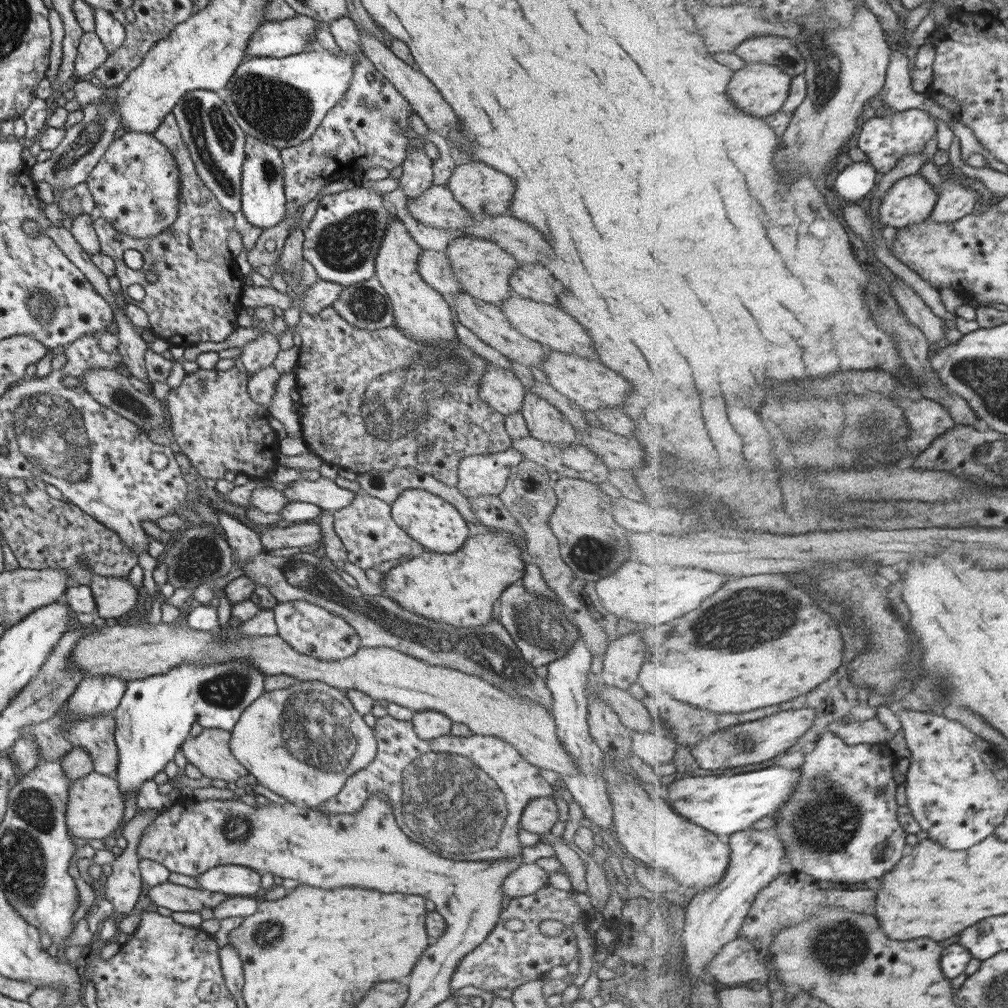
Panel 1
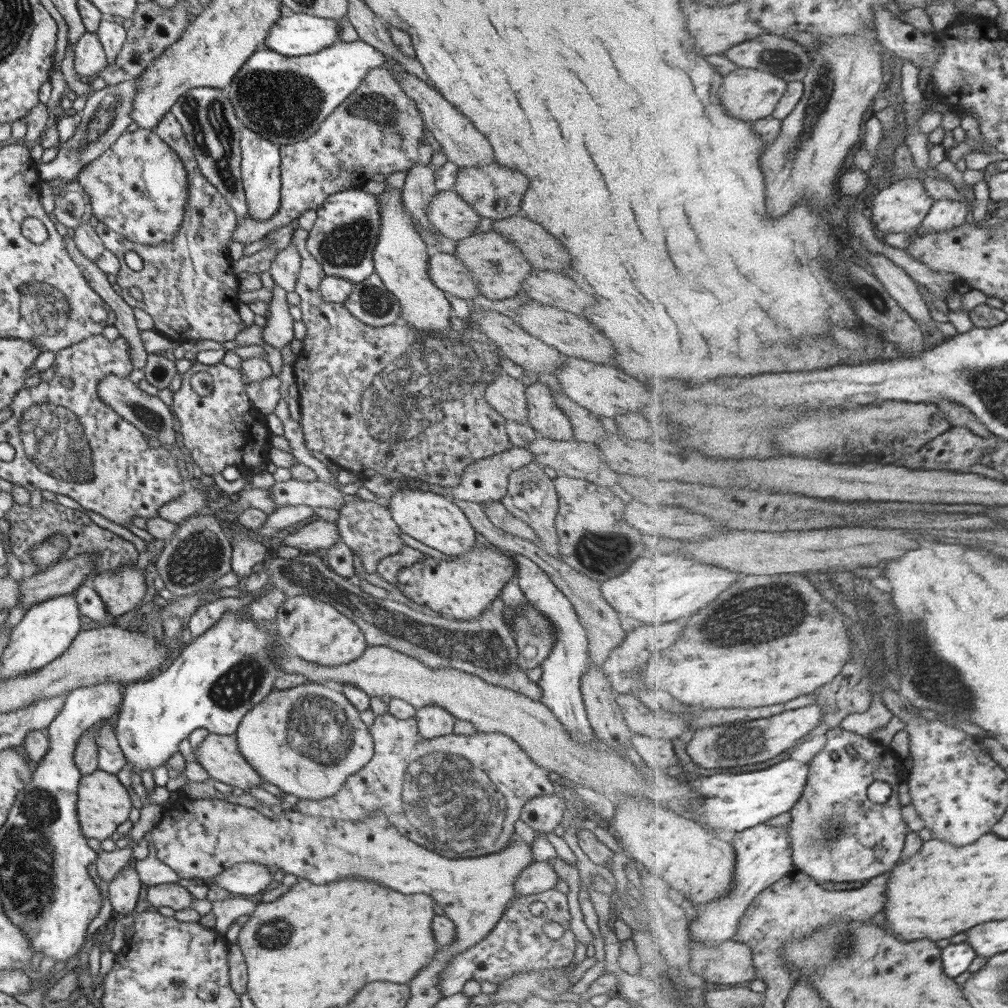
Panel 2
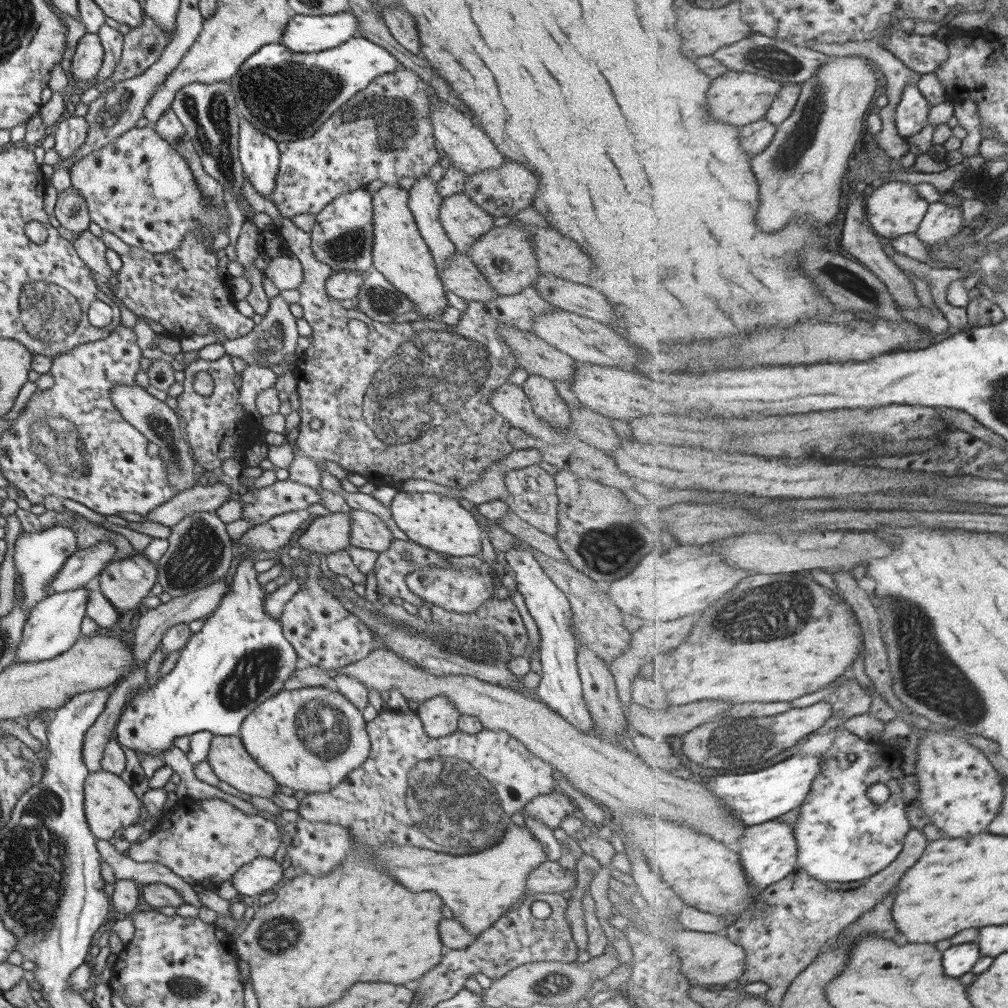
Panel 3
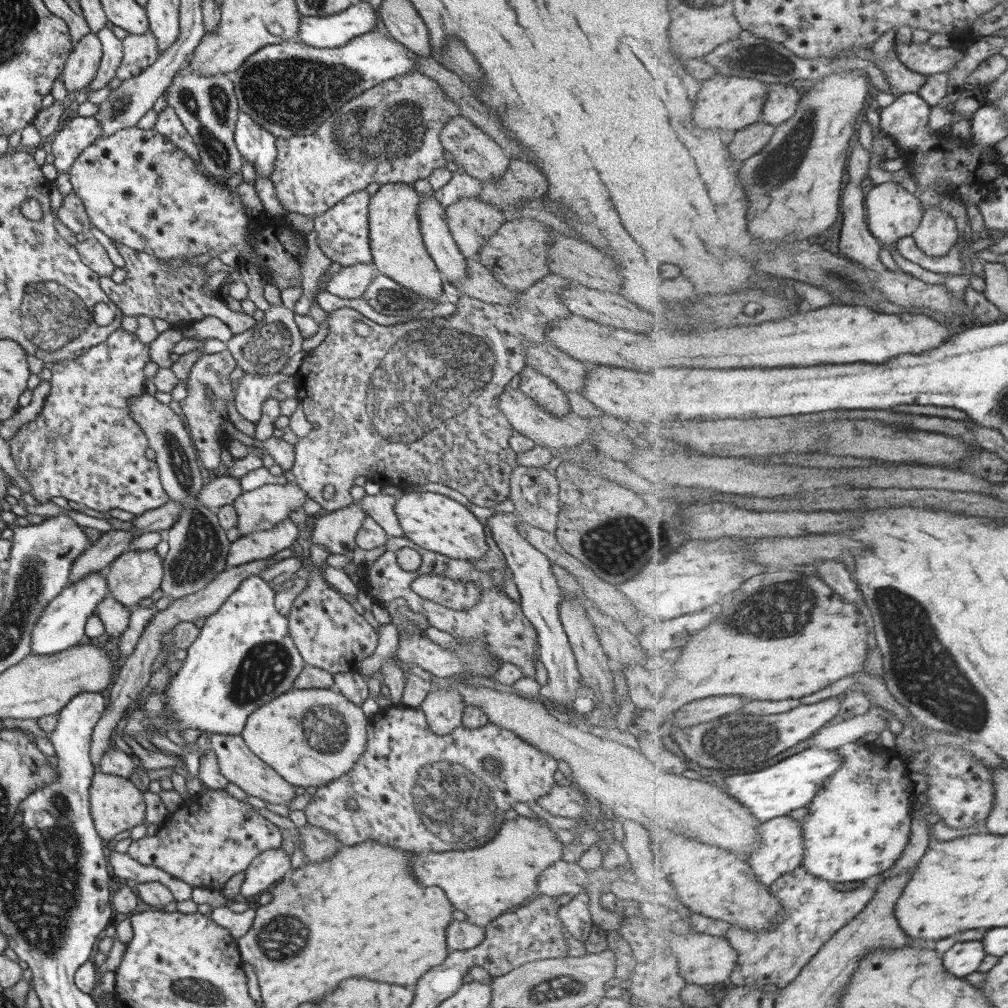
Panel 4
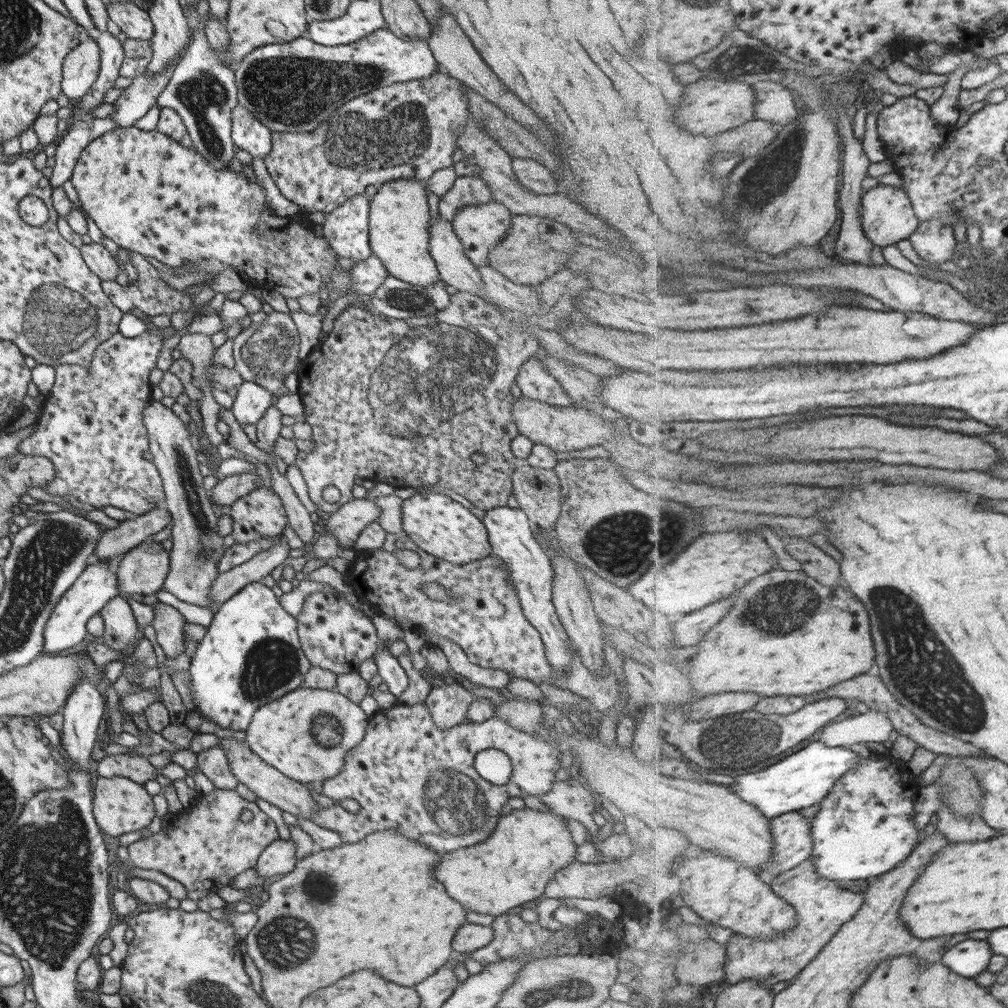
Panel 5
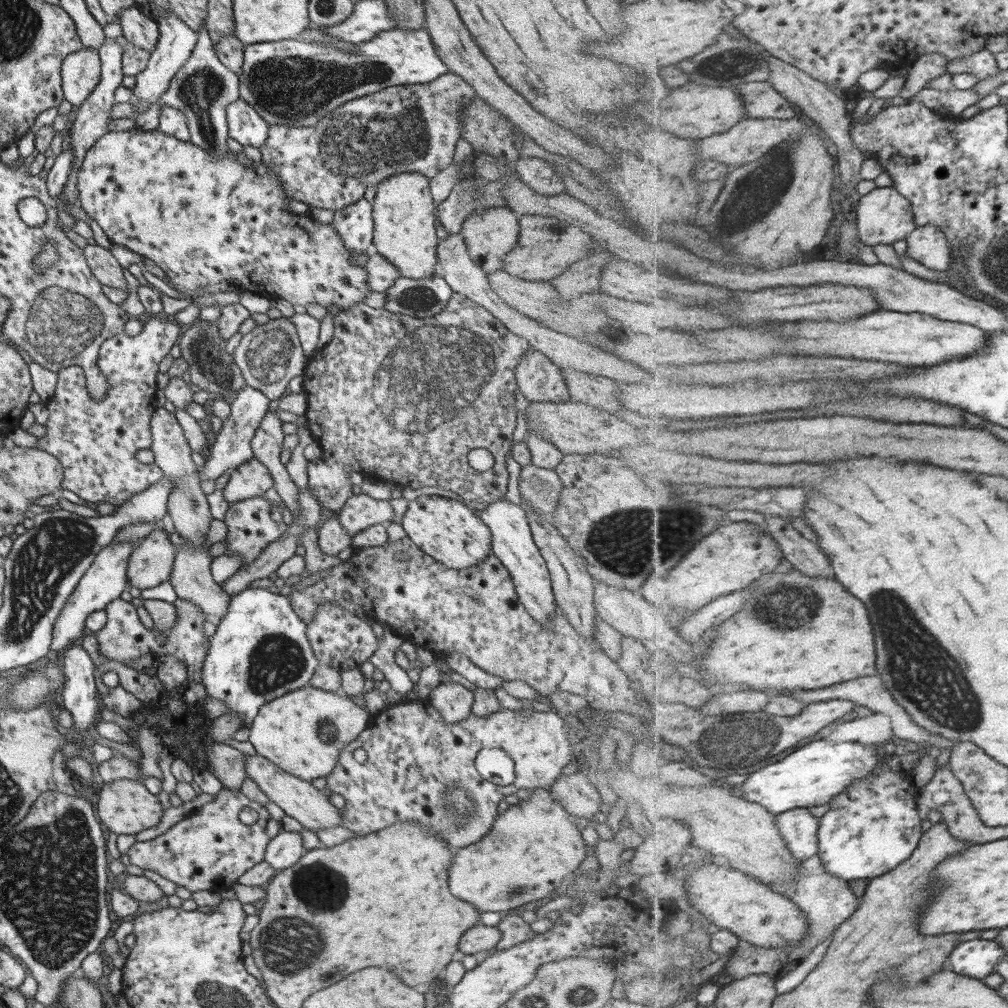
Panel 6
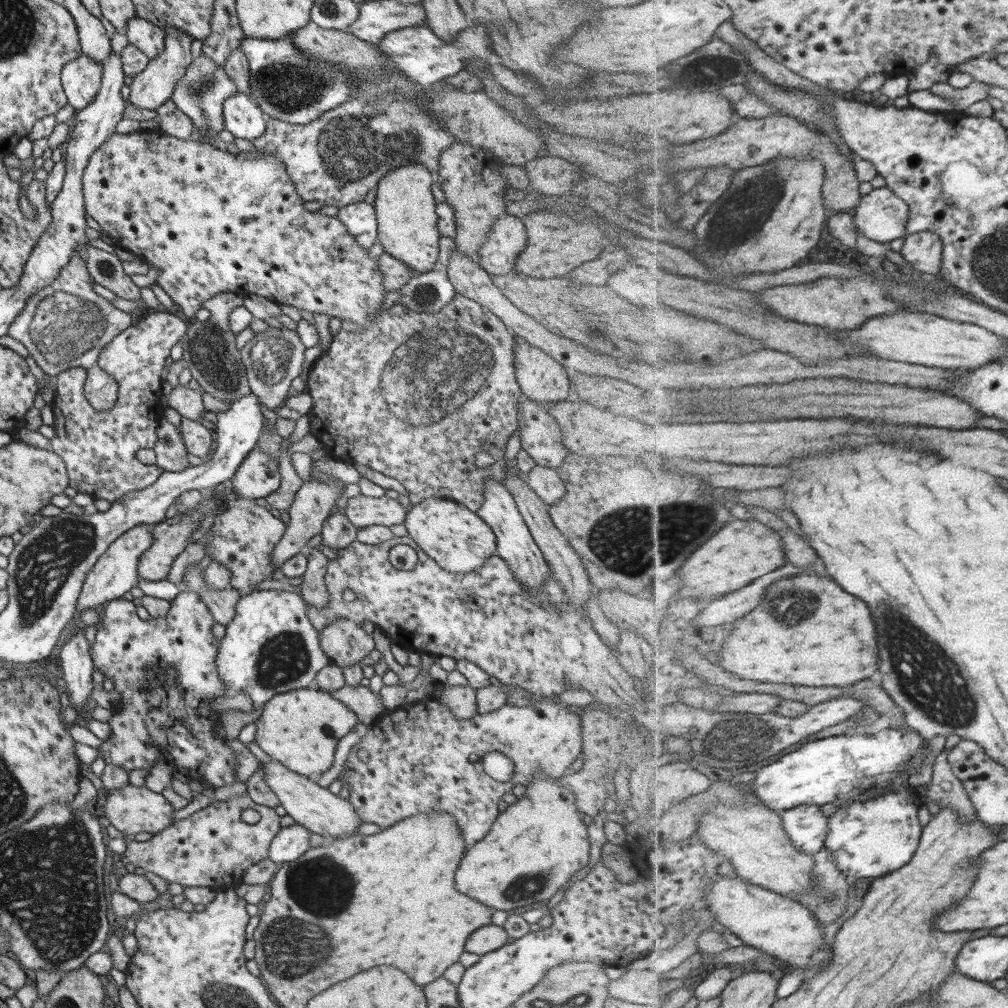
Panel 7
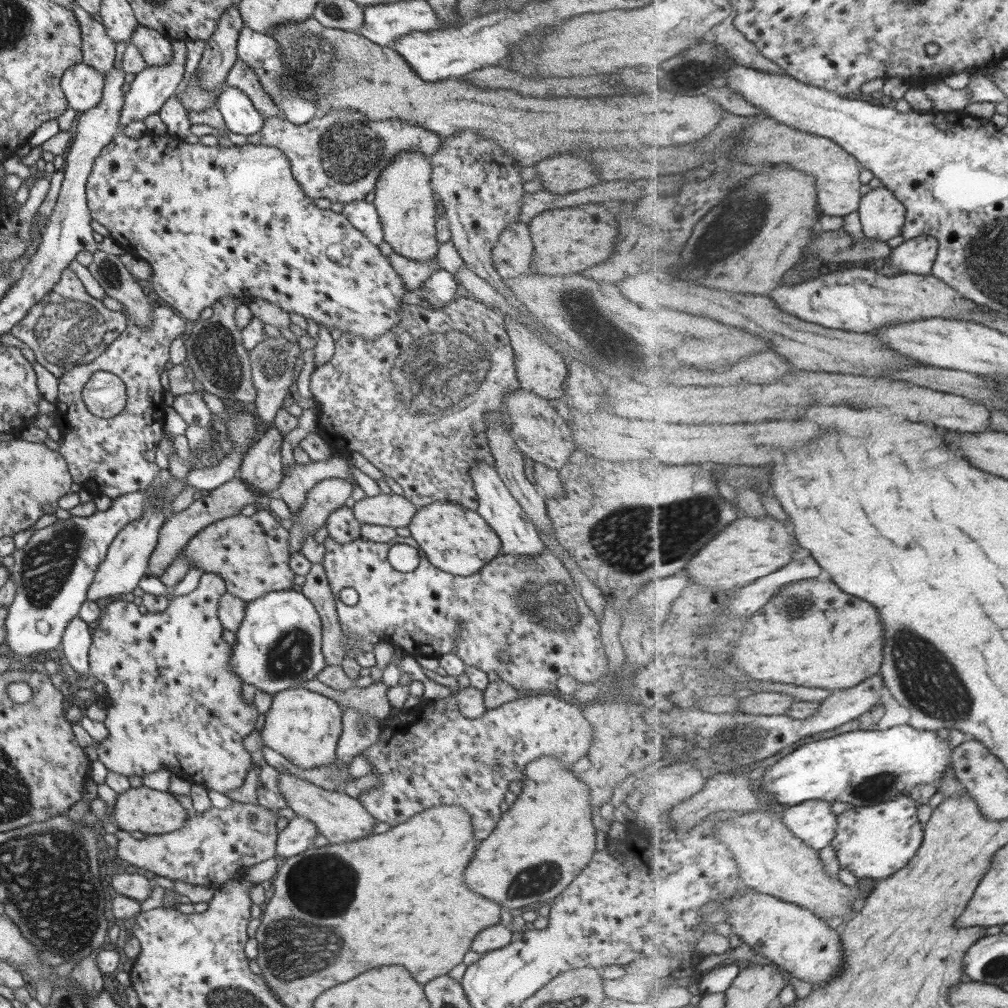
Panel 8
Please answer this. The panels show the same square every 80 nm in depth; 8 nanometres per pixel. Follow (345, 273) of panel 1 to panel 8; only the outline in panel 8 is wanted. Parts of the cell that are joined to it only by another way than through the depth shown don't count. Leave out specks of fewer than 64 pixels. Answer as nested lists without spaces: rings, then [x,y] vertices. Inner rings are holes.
[[[353,201],[343,204],[340,212],[362,235],[365,235],[371,244],[378,245],[382,241],[381,223],[373,203]]]

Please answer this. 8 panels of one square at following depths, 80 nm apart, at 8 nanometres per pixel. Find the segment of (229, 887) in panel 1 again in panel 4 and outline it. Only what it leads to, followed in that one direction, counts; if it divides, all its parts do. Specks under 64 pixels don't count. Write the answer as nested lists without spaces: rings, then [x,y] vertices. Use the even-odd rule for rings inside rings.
[[[281,847],[260,852],[243,871],[244,881],[237,899],[269,890],[273,883],[291,871],[289,858]]]

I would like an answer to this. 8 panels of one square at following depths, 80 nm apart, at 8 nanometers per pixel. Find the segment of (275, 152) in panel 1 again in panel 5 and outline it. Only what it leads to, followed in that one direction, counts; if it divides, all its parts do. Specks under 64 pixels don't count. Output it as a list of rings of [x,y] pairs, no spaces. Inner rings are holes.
[[[239,104],[231,109],[230,137],[235,146],[262,160],[271,148],[271,131]]]

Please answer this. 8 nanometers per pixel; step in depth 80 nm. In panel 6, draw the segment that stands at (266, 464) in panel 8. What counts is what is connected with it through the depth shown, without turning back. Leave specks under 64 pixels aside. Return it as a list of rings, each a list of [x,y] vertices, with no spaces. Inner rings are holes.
[[[253,457],[249,462],[237,466],[231,472],[231,476],[223,487],[223,498],[228,503],[234,503],[260,496],[263,492],[267,492],[272,484],[273,481],[267,468]]]

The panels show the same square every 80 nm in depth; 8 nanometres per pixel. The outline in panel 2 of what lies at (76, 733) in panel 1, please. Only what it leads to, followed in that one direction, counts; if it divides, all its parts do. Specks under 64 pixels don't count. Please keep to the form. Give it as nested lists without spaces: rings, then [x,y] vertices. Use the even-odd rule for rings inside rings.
[[[107,719],[100,728],[94,728],[97,747],[97,768],[107,774],[115,775],[125,763],[123,753],[116,741],[113,727],[114,719]]]

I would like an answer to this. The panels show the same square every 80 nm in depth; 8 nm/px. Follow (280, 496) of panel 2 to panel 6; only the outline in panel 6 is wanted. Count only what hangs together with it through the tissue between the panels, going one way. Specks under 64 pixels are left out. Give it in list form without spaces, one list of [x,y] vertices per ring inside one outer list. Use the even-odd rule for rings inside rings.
[[[253,496],[245,500],[229,503],[224,514],[223,522],[227,527],[226,545],[224,554],[238,554],[240,556],[240,566],[248,566],[256,558],[259,558],[261,551],[279,535],[286,530],[286,525],[281,517],[279,505],[272,505],[271,502],[259,497]]]

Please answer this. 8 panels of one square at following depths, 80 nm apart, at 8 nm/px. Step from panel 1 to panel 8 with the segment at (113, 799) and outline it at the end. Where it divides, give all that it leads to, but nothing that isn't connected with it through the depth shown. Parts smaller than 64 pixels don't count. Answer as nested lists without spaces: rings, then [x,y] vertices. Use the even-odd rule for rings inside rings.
[[[143,785],[129,787],[125,792],[119,792],[115,797],[115,805],[110,809],[112,810],[110,822],[117,826],[118,831],[128,834],[137,831],[144,835],[159,835],[179,831],[189,816],[171,793],[153,790]]]

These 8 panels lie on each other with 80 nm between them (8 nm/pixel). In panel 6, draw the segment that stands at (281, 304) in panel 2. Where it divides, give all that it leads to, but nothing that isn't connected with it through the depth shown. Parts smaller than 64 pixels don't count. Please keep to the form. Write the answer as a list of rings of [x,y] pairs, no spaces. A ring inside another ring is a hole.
[[[281,316],[278,320],[256,325],[250,332],[241,336],[239,345],[232,352],[233,362],[241,372],[244,384],[263,393],[272,405],[288,393],[289,380],[302,375],[306,366],[307,358],[303,356],[295,332],[290,320]]]

